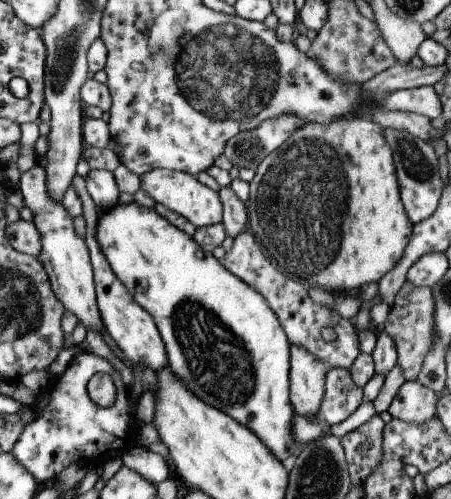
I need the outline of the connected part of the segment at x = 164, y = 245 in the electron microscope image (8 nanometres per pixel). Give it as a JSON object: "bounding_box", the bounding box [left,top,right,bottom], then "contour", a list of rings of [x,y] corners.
{"bounding_box":[95,202,299,462],"contour":[[[134,202],[127,204],[116,203],[110,210],[106,209],[98,214],[95,226],[95,239],[102,256],[106,259],[114,276],[124,285],[124,288],[132,295],[132,298],[152,317],[165,348],[167,365],[173,372],[173,375],[176,375],[177,379],[180,379],[181,383],[184,383],[185,387],[203,403],[225,412],[230,418],[251,430],[277,461],[284,462],[288,456],[292,456],[292,452],[296,450],[299,444],[297,444],[293,437],[293,408],[289,399],[288,371],[290,344],[278,319],[274,316],[272,310],[268,308],[266,301],[251,286],[244,284],[239,278],[228,272],[211,252],[202,250],[190,235],[172,226],[152,207],[141,207]]]}

